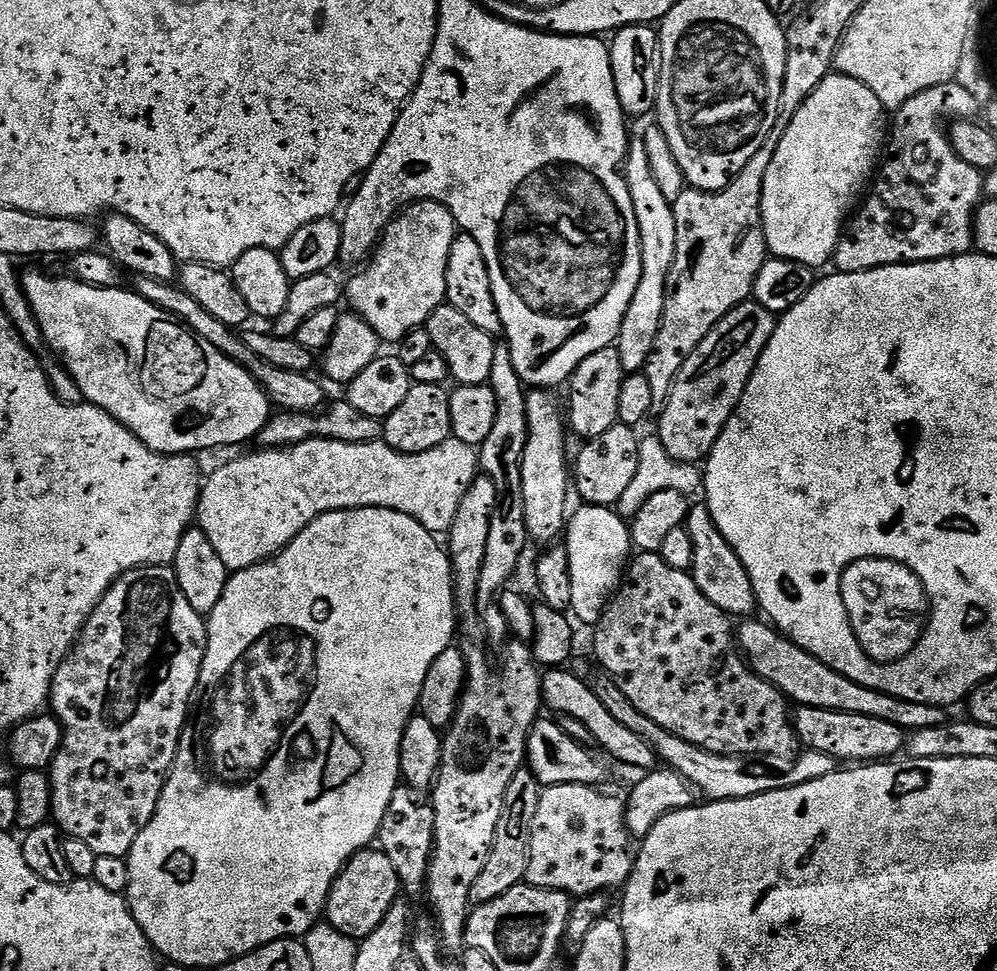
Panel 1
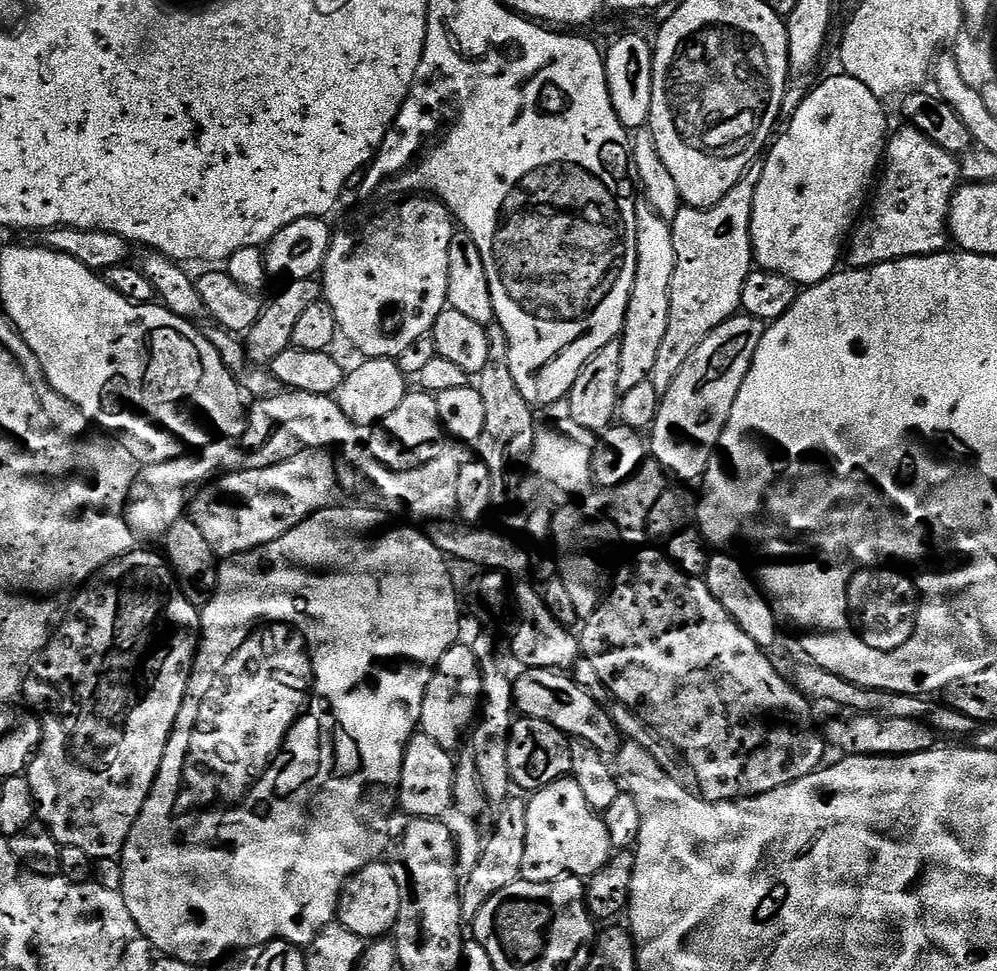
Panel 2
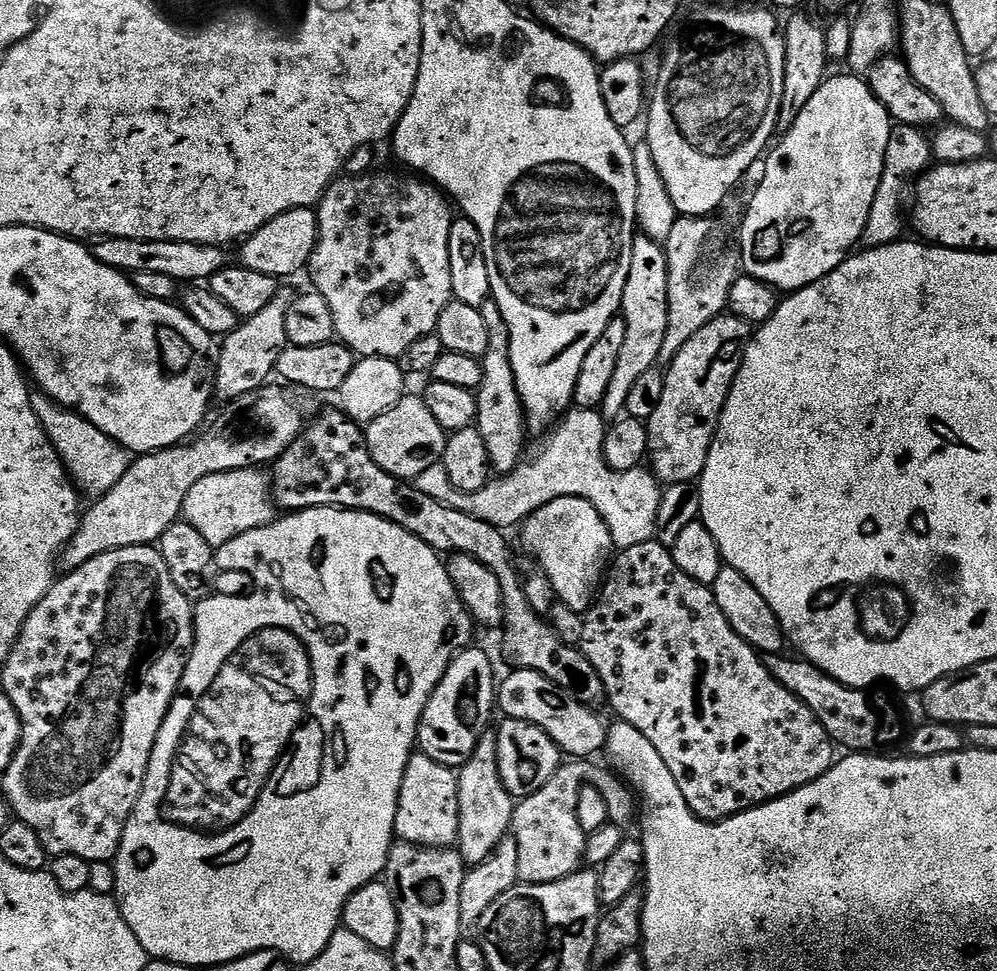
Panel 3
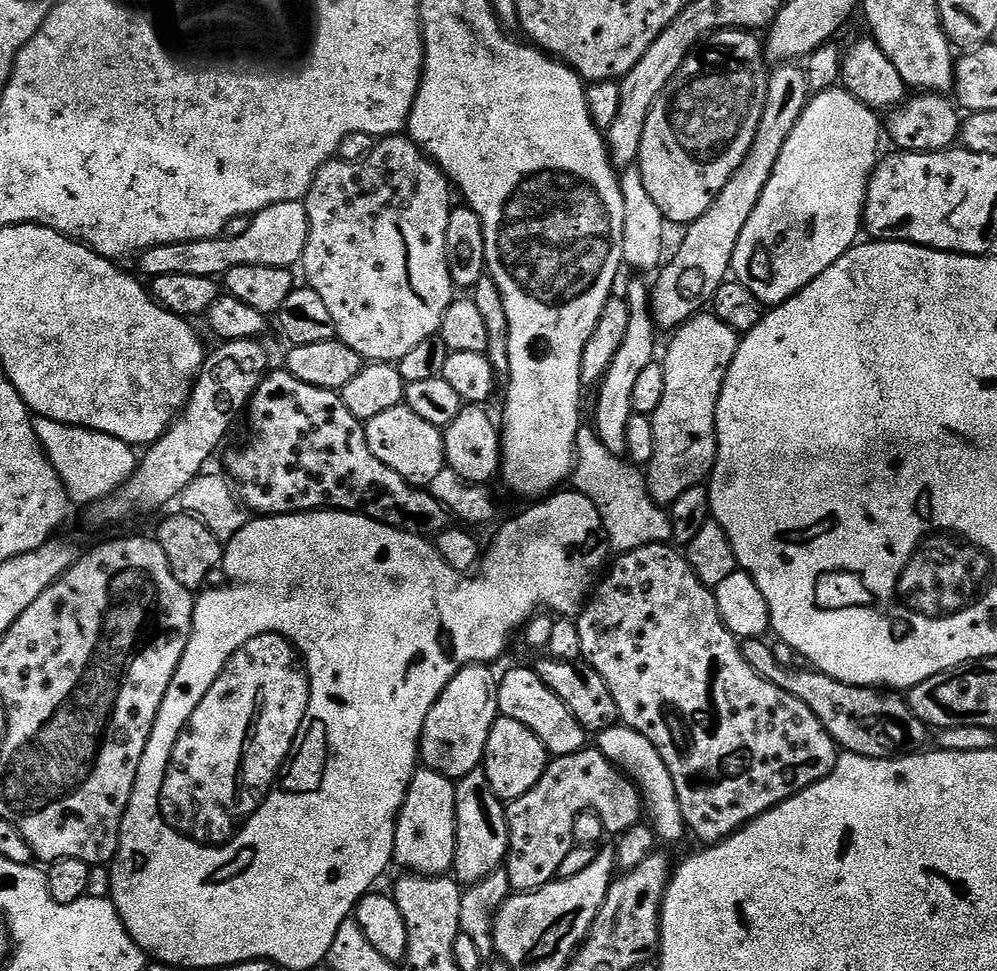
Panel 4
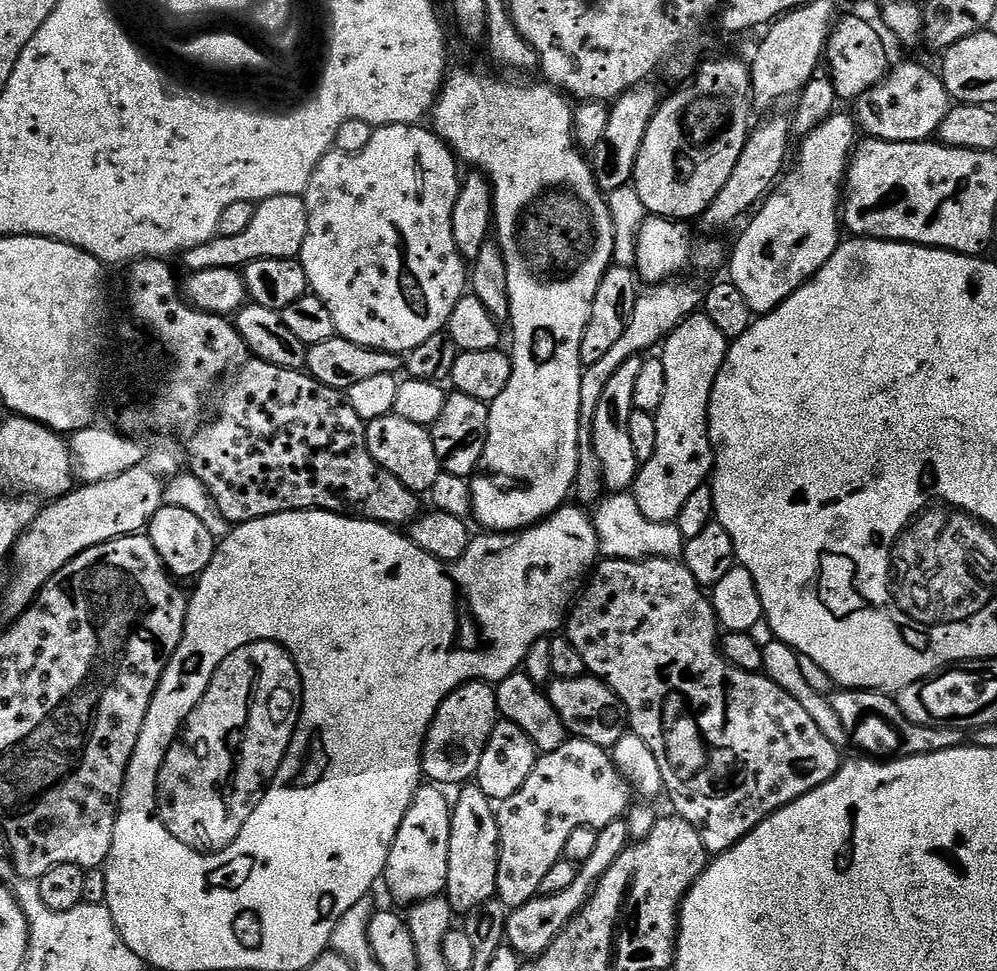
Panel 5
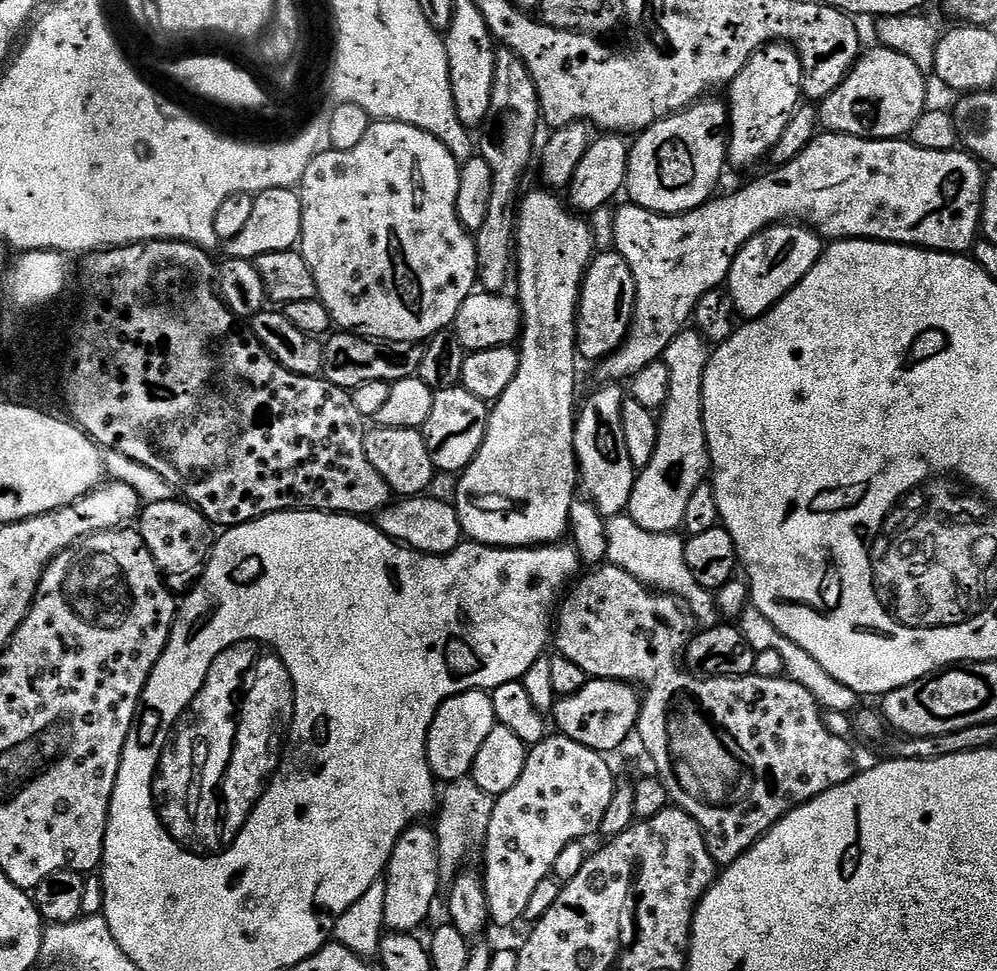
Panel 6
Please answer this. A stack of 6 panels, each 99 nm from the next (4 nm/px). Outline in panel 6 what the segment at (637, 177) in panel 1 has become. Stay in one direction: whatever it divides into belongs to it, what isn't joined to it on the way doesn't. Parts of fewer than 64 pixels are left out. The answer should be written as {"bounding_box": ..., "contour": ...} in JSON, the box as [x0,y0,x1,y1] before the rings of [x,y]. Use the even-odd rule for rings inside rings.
{"bounding_box":[576,382,638,518],"contour":[[[608,382],[600,388],[588,401],[583,401],[576,417],[576,463],[578,465],[578,480],[582,492],[593,506],[606,518],[621,515],[630,502],[630,494],[636,485],[638,470],[630,462],[630,450],[626,450],[626,430],[622,430],[622,406],[626,399],[619,383]]]}

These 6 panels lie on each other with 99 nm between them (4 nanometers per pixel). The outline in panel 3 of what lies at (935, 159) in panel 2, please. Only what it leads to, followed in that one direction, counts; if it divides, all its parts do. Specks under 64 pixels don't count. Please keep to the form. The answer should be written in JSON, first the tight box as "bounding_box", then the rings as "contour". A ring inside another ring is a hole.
{"bounding_box":[862,124,933,248],"contour":[[[896,124],[893,127],[890,142],[886,142],[882,182],[878,186],[878,194],[874,194],[874,206],[870,206],[870,218],[866,218],[864,227],[862,240],[867,247],[877,248],[894,244],[905,235],[906,220],[905,217],[903,220],[900,215],[903,212],[905,215],[906,205],[910,200],[910,189],[914,181],[928,171],[933,160],[929,137],[921,129],[911,128],[905,124]],[[904,203],[906,203],[905,208]]]}

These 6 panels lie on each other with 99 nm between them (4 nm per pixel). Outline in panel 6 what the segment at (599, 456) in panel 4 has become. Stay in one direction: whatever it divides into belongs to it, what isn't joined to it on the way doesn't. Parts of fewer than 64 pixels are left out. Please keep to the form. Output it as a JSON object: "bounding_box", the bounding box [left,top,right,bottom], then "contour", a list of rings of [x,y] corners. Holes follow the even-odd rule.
{"bounding_box":[607,514,714,621],"contour":[[[627,514],[611,517],[607,521],[607,526],[607,563],[626,570],[626,574],[634,574],[634,578],[638,578],[638,582],[642,582],[648,588],[655,588],[658,592],[666,592],[683,600],[689,613],[697,621],[713,619],[711,618],[714,616],[713,593],[698,586],[698,582],[694,582],[694,574],[690,574],[690,566],[686,566],[684,540],[679,535],[642,530],[642,526],[638,526],[638,522],[634,522]]]}

